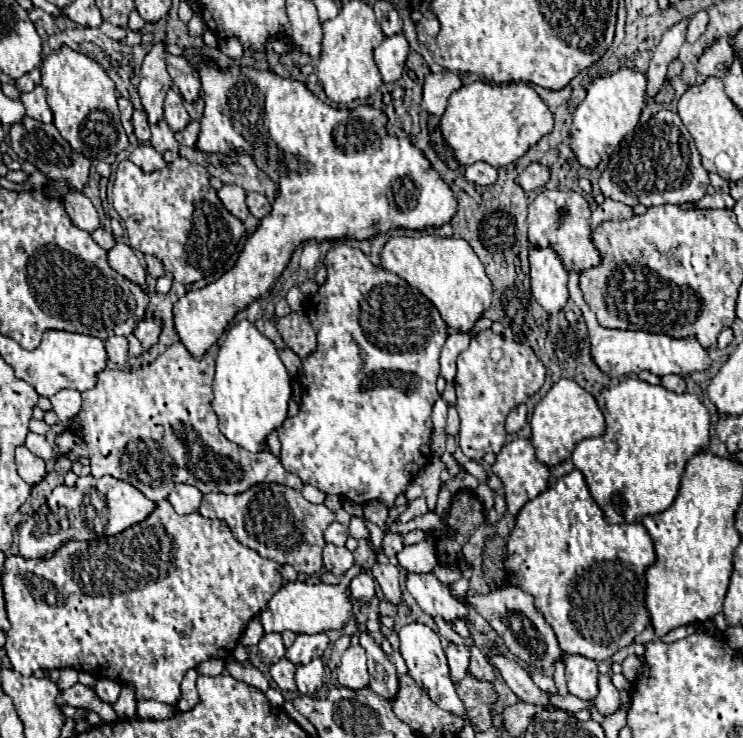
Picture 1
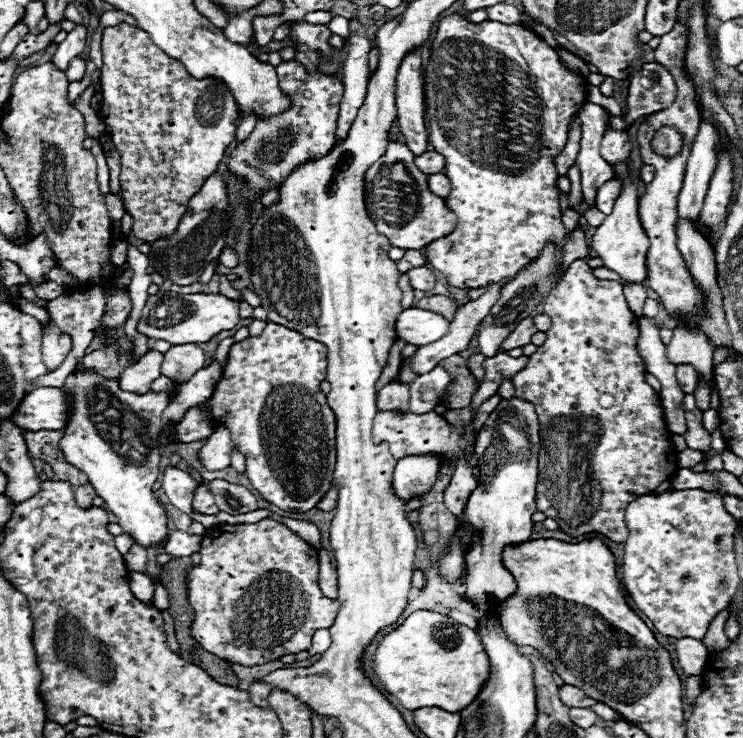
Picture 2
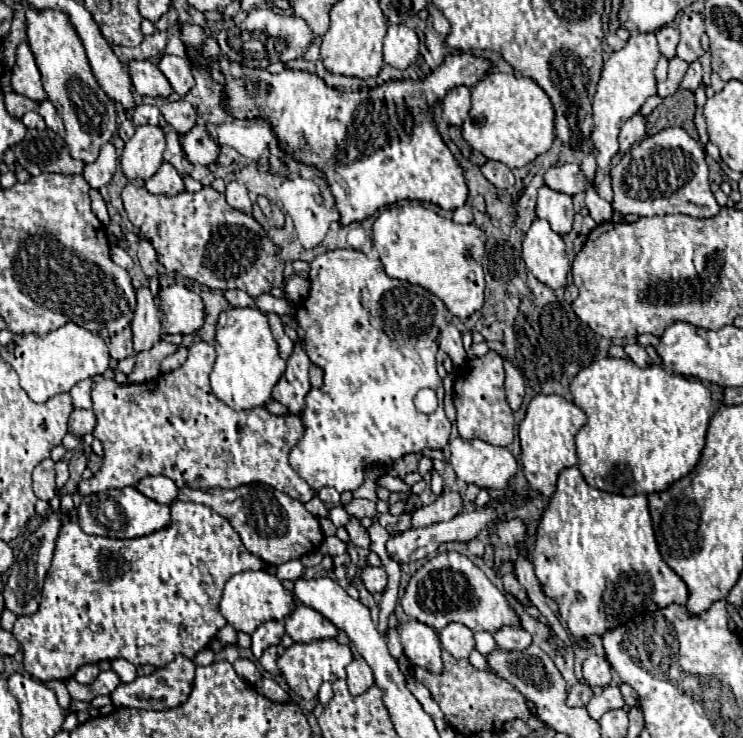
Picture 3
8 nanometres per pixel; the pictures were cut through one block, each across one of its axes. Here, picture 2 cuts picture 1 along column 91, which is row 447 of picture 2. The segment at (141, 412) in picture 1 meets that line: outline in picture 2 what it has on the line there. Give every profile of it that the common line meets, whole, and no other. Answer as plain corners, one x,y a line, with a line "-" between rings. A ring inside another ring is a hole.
494,394
490,396
478,410
476,414
476,420
472,424
468,424
464,428
464,432
456,432
452,426
446,424
446,420
442,416
438,416
436,412
428,412
428,414
422,414
422,416
416,416
412,412
408,414
394,414
394,412
378,412
376,418
374,418
374,428
372,428
372,436
378,442
388,442
390,446
390,452
396,460
404,458
404,456
414,456
414,454
440,454
442,458
448,456
448,452
460,452
462,448
468,446
470,442
470,434
472,434
472,428
474,430
480,430
486,422
486,418
496,410
496,406
500,404
500,394

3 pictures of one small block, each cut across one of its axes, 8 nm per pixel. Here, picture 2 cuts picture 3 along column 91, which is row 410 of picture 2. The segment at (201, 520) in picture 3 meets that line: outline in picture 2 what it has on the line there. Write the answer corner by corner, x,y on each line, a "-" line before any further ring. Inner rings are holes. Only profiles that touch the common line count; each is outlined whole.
574,260
566,274
562,276
562,282
548,294
546,304
542,308
542,314
550,316
552,326
550,330
546,330
546,342
542,346
538,346
538,350
528,358
528,368
524,368
524,372
518,372
512,382
514,382
514,390
516,390
516,398
534,404
538,420
540,420
540,454
538,454
538,486
536,486
536,508
540,512
544,512
548,518
554,518
560,526
562,532
570,534
570,536
580,536
580,534
588,534
588,532
600,532
606,538
614,540
614,542
626,542
628,538
628,528
624,522
624,512
626,506
638,496
638,494
648,494
654,492
658,488
660,482
672,478
676,474
676,458
678,452
672,446
672,434
666,428
664,422
664,410
662,410
662,402
658,392
648,386
646,382
646,366
644,360
640,358
638,352
638,320
636,314
628,308
624,292
622,292
622,284
614,282
614,280
602,280
596,278
592,268
584,262
584,260

